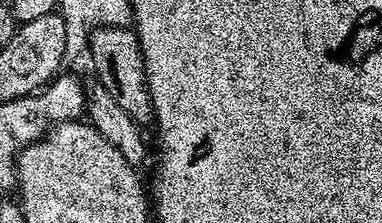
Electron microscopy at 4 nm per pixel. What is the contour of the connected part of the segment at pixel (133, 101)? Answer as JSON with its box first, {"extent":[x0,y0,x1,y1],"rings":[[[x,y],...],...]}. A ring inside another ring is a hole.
{"extent":[87,27,153,125],"rings":[[[96,27],[89,35],[89,45],[87,48],[88,58],[93,58],[93,71],[96,82],[103,85],[103,89],[107,89],[107,93],[111,93],[111,97],[115,97],[115,102],[130,115],[138,125],[152,124],[153,118],[153,102],[149,96],[149,87],[145,84],[145,58],[141,52],[141,43],[137,39],[136,30],[129,27]]]}

